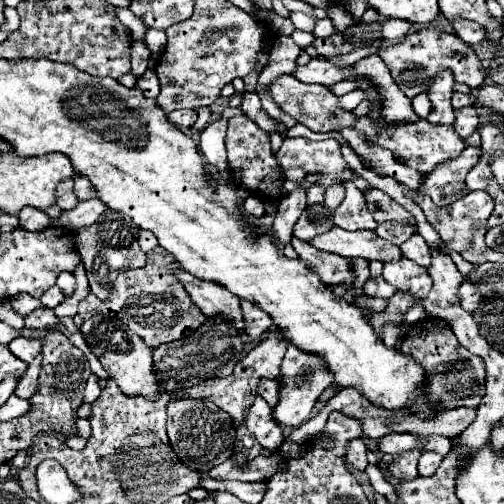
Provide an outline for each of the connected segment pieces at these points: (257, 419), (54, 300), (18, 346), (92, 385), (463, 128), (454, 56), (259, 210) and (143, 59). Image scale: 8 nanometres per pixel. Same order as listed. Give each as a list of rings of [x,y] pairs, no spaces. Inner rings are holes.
[[[258,396],[256,402],[252,404],[252,408],[248,410],[244,424],[262,448],[274,452],[284,444],[284,434],[282,434],[280,424],[276,424],[276,420],[270,414],[272,414],[270,406],[264,404],[262,396]]]
[[[52,286],[44,296],[40,296],[40,302],[42,302],[44,306],[48,306],[48,308],[56,308],[56,306],[62,302],[62,298],[64,298],[62,290],[60,290],[58,286]]]
[[[16,338],[8,344],[8,348],[12,350],[12,354],[20,360],[24,360],[26,364],[30,364],[40,352],[42,352],[42,342],[34,340],[34,338]]]
[[[92,374],[86,382],[86,394],[84,394],[84,402],[94,402],[100,396],[100,386],[98,386],[98,376]]]
[[[466,106],[466,108],[460,108],[456,110],[456,122],[454,122],[454,130],[466,138],[470,136],[474,130],[478,130],[478,112],[476,112],[476,106]]]
[[[426,28],[426,30],[414,32],[388,48],[380,48],[378,54],[388,64],[390,74],[392,74],[394,82],[398,84],[398,88],[408,98],[428,92],[432,78],[442,70],[450,70],[454,74],[454,80],[460,84],[466,84],[468,88],[480,88],[486,78],[486,68],[482,66],[476,52],[468,44],[464,44],[456,34],[442,32],[436,28]]]
[[[250,196],[246,202],[244,202],[244,212],[248,216],[262,216],[264,214],[264,202],[260,202],[258,196]]]
[[[134,42],[132,44],[132,74],[138,78],[146,72],[150,62],[150,52],[142,42]]]

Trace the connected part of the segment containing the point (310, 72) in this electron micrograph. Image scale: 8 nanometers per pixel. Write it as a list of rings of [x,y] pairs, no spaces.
[[[314,58],[306,66],[296,66],[292,76],[298,78],[300,82],[304,82],[304,84],[332,86],[332,84],[344,80],[344,68],[336,66],[332,60]]]

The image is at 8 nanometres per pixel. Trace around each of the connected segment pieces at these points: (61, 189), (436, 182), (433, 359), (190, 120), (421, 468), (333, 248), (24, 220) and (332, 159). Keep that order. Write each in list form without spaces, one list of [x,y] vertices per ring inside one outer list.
[[[64,180],[56,186],[56,204],[62,208],[62,210],[70,210],[74,208],[78,202],[76,202],[76,196],[72,192],[72,180]]]
[[[474,146],[464,148],[464,152],[456,160],[450,160],[448,164],[440,164],[436,172],[428,174],[420,190],[430,194],[430,198],[438,206],[448,206],[460,200],[470,192],[466,188],[466,174],[478,164],[480,156],[482,156],[480,148]]]
[[[426,316],[418,320],[410,328],[406,328],[400,350],[408,352],[412,358],[416,358],[418,364],[424,366],[424,370],[428,370],[428,382],[424,386],[428,398],[438,400],[442,408],[458,408],[458,406],[478,408],[484,396],[484,374],[486,374],[484,360],[468,352],[456,340],[448,322],[434,316]]]
[[[176,110],[176,112],[170,112],[168,114],[168,120],[176,126],[184,126],[184,128],[190,128],[194,126],[196,122],[196,112],[194,110]]]
[[[424,452],[420,456],[420,462],[418,462],[418,474],[420,476],[432,476],[436,472],[436,468],[440,466],[442,462],[442,456],[436,454],[436,452]]]
[[[334,226],[332,230],[308,242],[318,250],[334,252],[346,258],[366,258],[366,260],[380,260],[380,262],[400,260],[400,248],[378,238],[376,232],[370,232],[370,230],[348,232]]]
[[[22,208],[20,214],[18,214],[18,218],[20,218],[20,226],[22,226],[24,230],[30,230],[30,232],[40,232],[40,230],[48,228],[50,222],[52,222],[52,220],[46,216],[46,212],[34,210],[34,208]]]
[[[284,138],[276,154],[280,168],[302,168],[306,174],[318,174],[316,184],[328,188],[354,178],[354,170],[344,162],[340,144],[334,138],[312,142],[306,138]]]

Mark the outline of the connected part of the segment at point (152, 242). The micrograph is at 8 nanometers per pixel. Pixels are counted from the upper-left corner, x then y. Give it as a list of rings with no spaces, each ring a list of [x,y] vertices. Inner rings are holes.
[[[140,230],[138,242],[140,242],[140,248],[142,248],[144,252],[150,252],[152,248],[156,248],[156,246],[158,246],[156,236],[152,236],[152,232],[146,232],[146,230]]]

